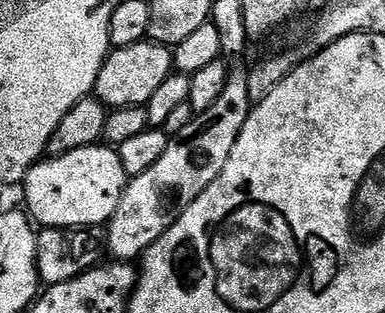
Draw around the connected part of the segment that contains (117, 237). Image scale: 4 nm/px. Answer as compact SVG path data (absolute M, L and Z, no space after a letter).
M234 74L225 85L225 91L217 102L200 112L170 142L167 153L147 169L147 173L134 175L126 182L121 203L107 224L107 251L117 261L137 261L144 256L163 233L192 205L195 197L223 173L239 133L253 112L255 102L249 96L249 81L244 74Z

